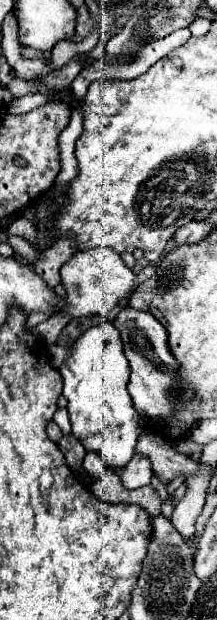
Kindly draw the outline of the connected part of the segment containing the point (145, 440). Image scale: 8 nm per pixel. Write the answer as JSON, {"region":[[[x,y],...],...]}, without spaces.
{"region":[[[143,433],[139,437],[135,453],[145,455],[151,461],[153,475],[161,481],[173,481],[175,477],[179,477],[179,473],[189,477],[199,467],[199,463],[191,457],[171,449],[167,439],[153,439],[151,433]]]}

